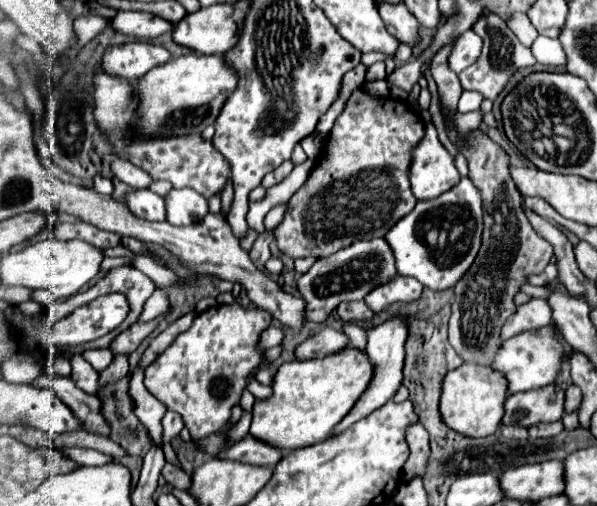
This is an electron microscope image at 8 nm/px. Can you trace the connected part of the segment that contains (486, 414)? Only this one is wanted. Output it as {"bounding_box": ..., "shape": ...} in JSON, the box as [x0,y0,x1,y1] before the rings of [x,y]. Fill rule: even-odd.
{"bounding_box":[440,364,506,438],"shape":[[[462,364],[460,368],[448,372],[442,384],[440,396],[440,414],[444,424],[454,432],[472,438],[484,438],[496,430],[504,414],[504,400],[506,400],[506,382],[504,376],[490,366],[480,364]]]}

